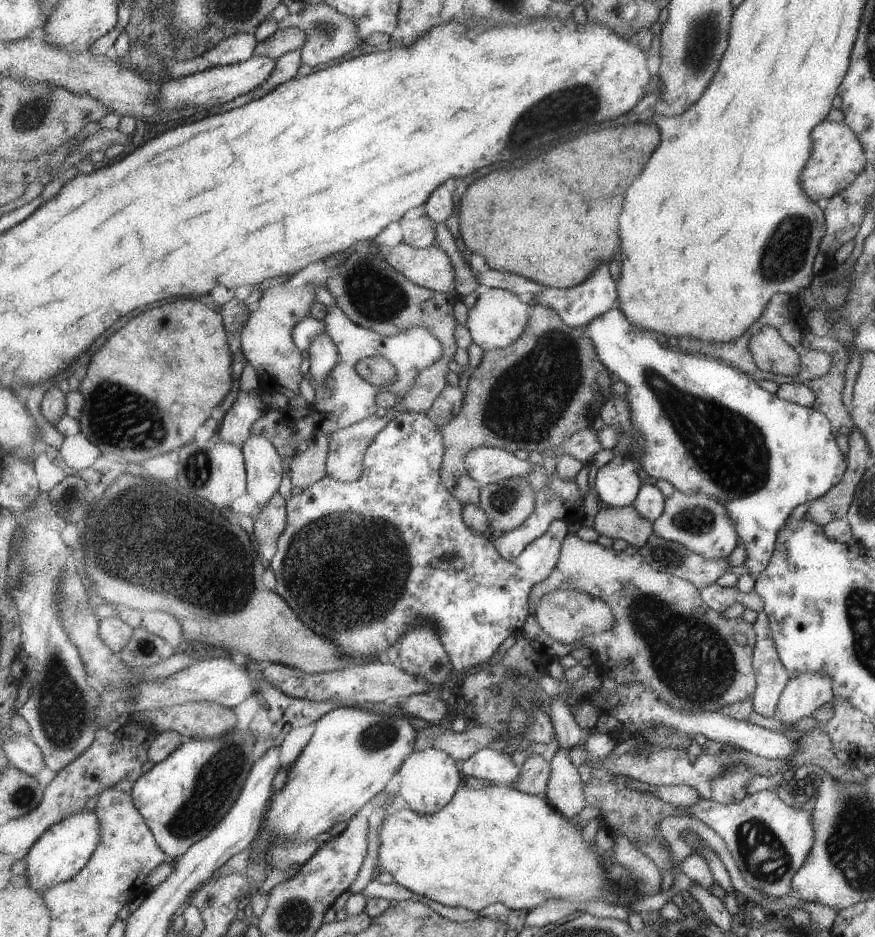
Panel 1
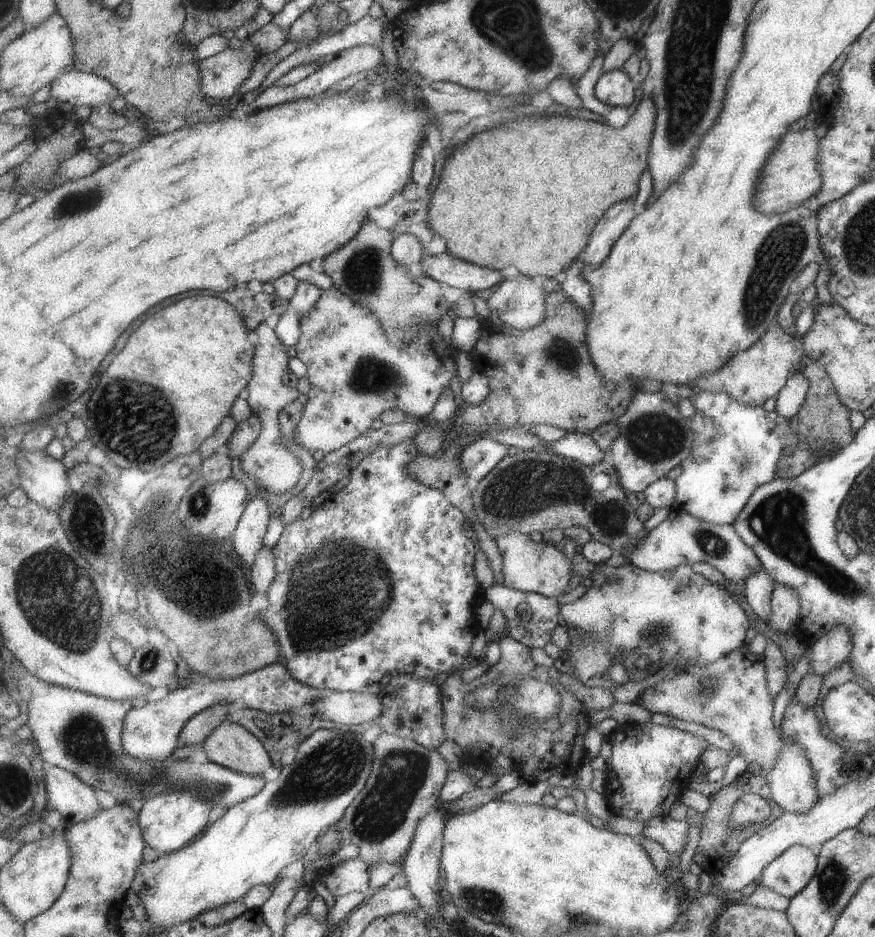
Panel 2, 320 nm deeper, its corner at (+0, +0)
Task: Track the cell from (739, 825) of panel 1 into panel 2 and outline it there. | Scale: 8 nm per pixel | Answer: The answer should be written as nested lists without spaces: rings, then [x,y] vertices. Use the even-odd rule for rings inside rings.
[[[793,844],[771,860],[757,879],[757,884],[786,899],[791,899],[815,874],[816,857],[808,847]]]

